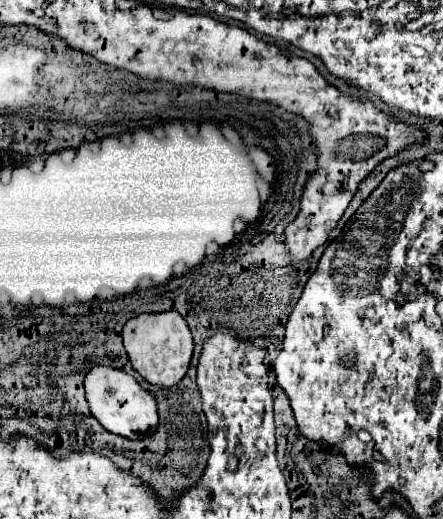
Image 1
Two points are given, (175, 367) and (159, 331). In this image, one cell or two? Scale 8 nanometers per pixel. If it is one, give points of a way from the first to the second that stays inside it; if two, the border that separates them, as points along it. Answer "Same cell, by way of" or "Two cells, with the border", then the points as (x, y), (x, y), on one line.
Same cell, by way of (168, 353)

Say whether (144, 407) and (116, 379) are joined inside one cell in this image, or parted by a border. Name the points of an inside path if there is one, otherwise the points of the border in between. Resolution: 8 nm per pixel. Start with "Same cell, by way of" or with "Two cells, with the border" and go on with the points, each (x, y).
Same cell, by way of (130, 396)

